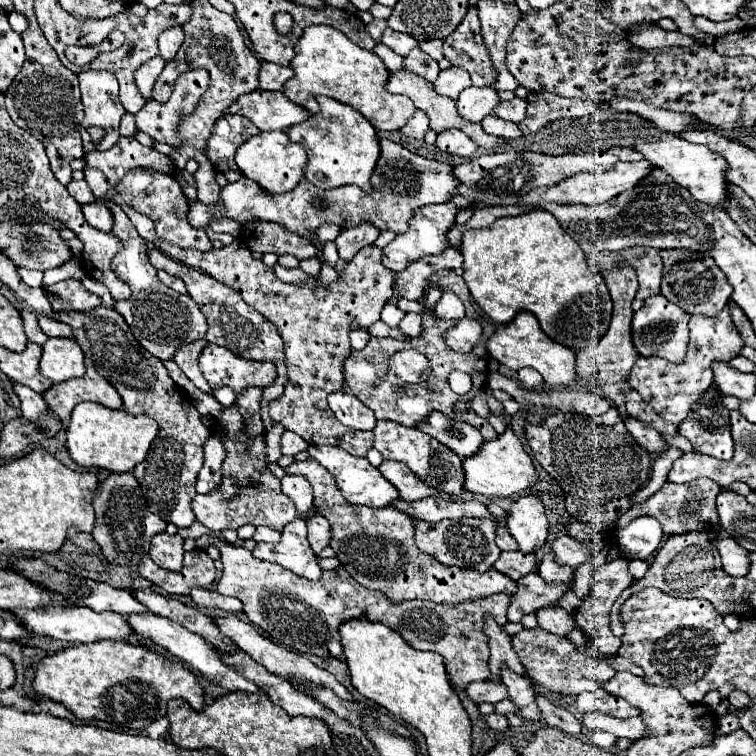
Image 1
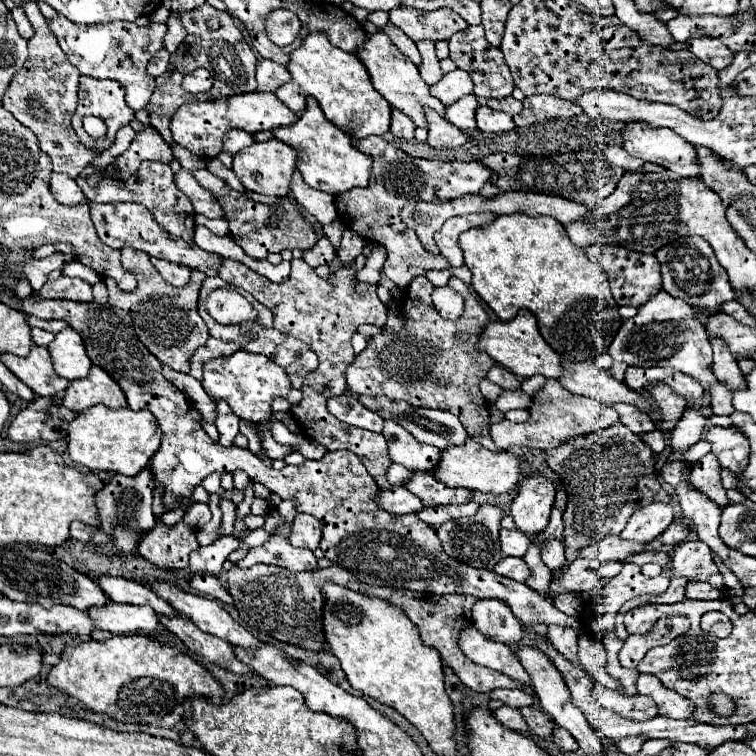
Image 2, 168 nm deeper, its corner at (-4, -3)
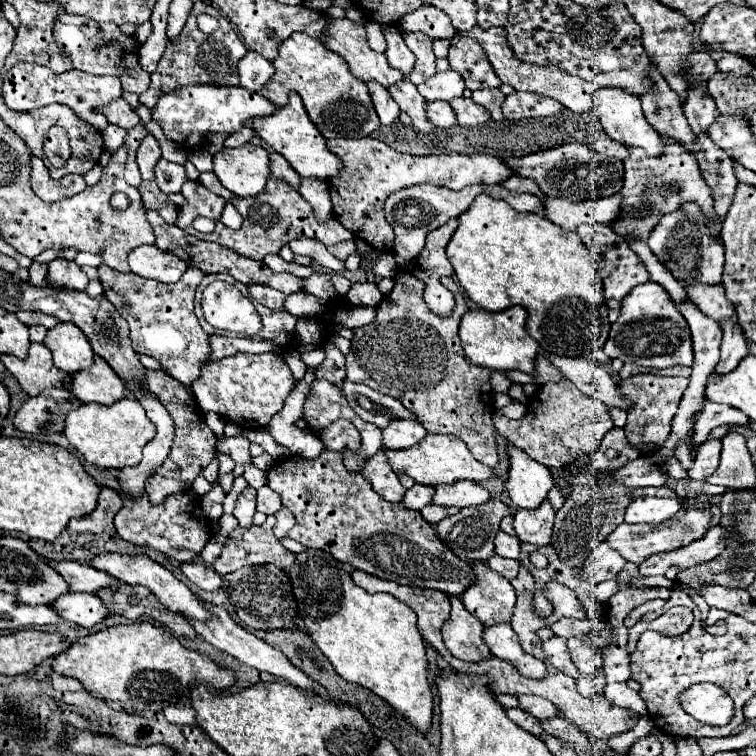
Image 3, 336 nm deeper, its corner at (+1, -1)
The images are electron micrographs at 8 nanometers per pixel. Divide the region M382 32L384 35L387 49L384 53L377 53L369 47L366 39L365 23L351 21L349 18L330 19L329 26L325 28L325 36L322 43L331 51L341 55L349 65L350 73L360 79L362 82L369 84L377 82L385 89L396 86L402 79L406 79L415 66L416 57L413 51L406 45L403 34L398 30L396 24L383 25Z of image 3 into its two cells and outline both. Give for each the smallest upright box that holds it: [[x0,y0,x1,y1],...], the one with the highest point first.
[[322,18,406,90],[382,24,415,77]]

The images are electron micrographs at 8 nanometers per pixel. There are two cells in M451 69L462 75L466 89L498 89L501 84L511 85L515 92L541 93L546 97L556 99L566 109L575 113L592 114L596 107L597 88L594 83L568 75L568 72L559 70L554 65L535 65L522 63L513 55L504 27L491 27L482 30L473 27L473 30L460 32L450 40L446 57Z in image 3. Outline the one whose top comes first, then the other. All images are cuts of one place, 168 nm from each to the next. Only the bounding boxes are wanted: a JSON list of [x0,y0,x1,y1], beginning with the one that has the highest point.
[[460,27,597,114],[446,33,502,89]]

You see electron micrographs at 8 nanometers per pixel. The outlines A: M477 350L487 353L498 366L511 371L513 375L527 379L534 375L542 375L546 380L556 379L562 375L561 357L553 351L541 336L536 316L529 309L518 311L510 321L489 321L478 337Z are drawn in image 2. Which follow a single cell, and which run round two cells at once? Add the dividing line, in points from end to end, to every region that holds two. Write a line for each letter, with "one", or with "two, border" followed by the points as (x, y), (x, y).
A: one

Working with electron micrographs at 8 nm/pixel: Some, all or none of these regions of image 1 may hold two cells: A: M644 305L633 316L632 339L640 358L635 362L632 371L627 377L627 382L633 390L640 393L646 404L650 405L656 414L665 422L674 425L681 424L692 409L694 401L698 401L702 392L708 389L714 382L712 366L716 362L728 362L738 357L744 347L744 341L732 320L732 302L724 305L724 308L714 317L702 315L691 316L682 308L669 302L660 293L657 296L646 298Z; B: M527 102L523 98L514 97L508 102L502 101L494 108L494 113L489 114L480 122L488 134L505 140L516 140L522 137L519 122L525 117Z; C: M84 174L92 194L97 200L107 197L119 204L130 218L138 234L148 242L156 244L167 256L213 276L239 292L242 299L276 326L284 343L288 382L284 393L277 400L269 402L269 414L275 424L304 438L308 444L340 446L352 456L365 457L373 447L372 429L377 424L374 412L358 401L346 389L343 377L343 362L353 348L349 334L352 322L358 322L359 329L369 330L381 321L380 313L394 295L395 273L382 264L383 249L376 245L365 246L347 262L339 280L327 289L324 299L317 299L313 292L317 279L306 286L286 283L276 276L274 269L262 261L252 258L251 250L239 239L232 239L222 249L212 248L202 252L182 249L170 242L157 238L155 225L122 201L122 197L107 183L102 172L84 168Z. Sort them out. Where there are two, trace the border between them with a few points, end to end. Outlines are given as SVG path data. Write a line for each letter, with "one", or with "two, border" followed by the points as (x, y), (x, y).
A: two, border (691, 316), (688, 321), (686, 349), (679, 362), (670, 361), (659, 356), (640, 356)
B: two, border (493, 113), (506, 119), (518, 125)
C: two, border (345, 388), (334, 391), (327, 397), (329, 409), (345, 425), (355, 429), (371, 431)

